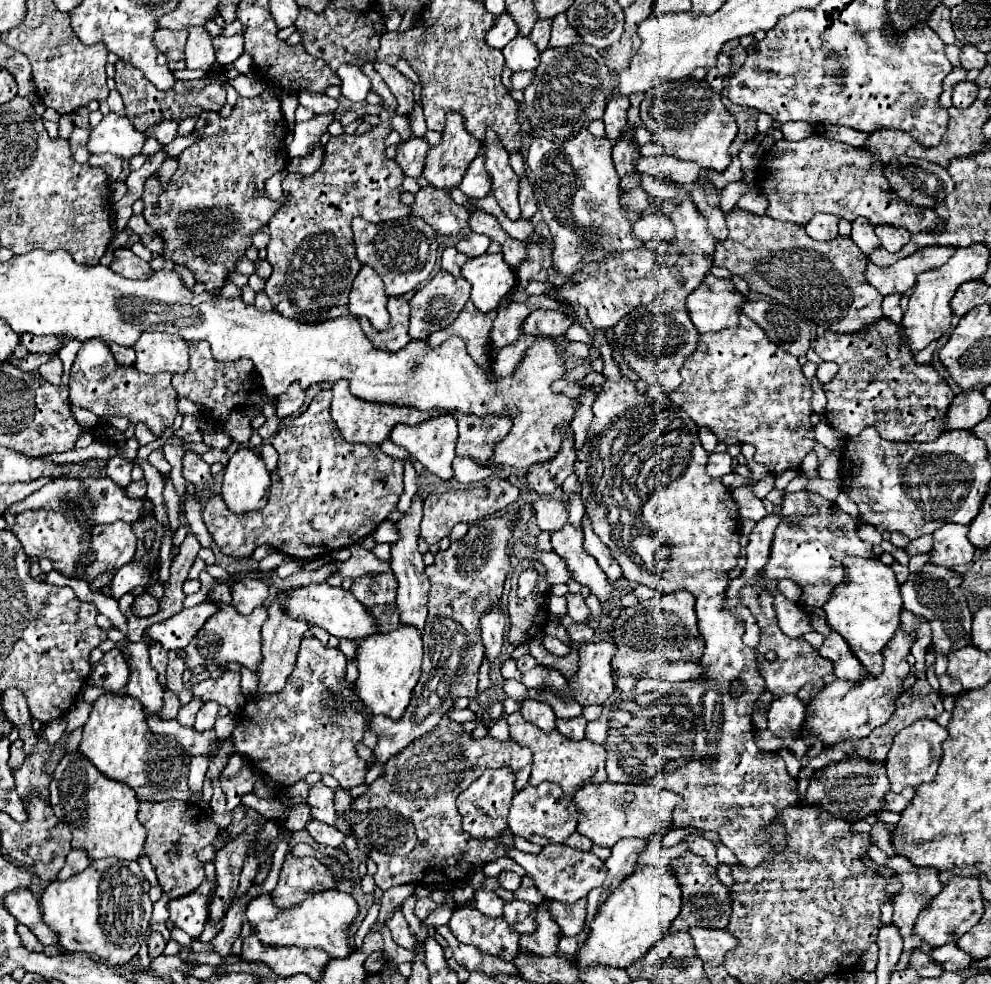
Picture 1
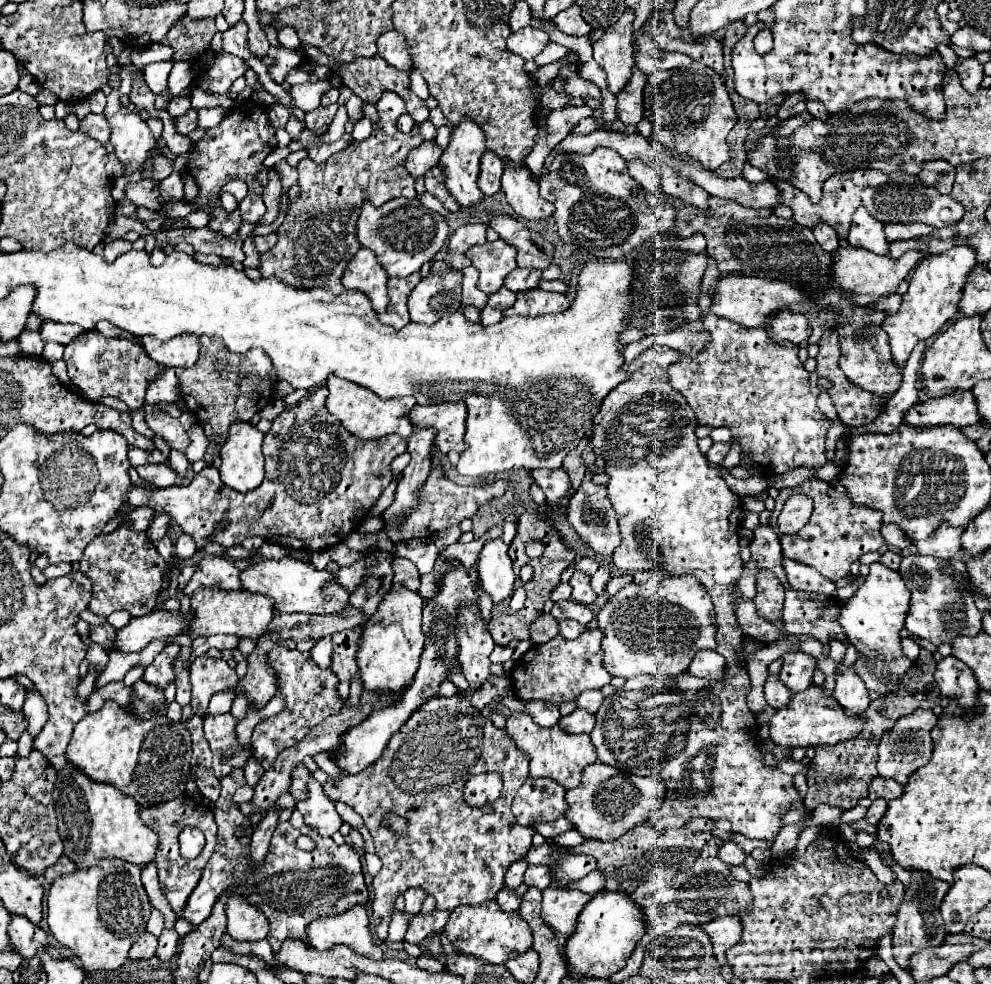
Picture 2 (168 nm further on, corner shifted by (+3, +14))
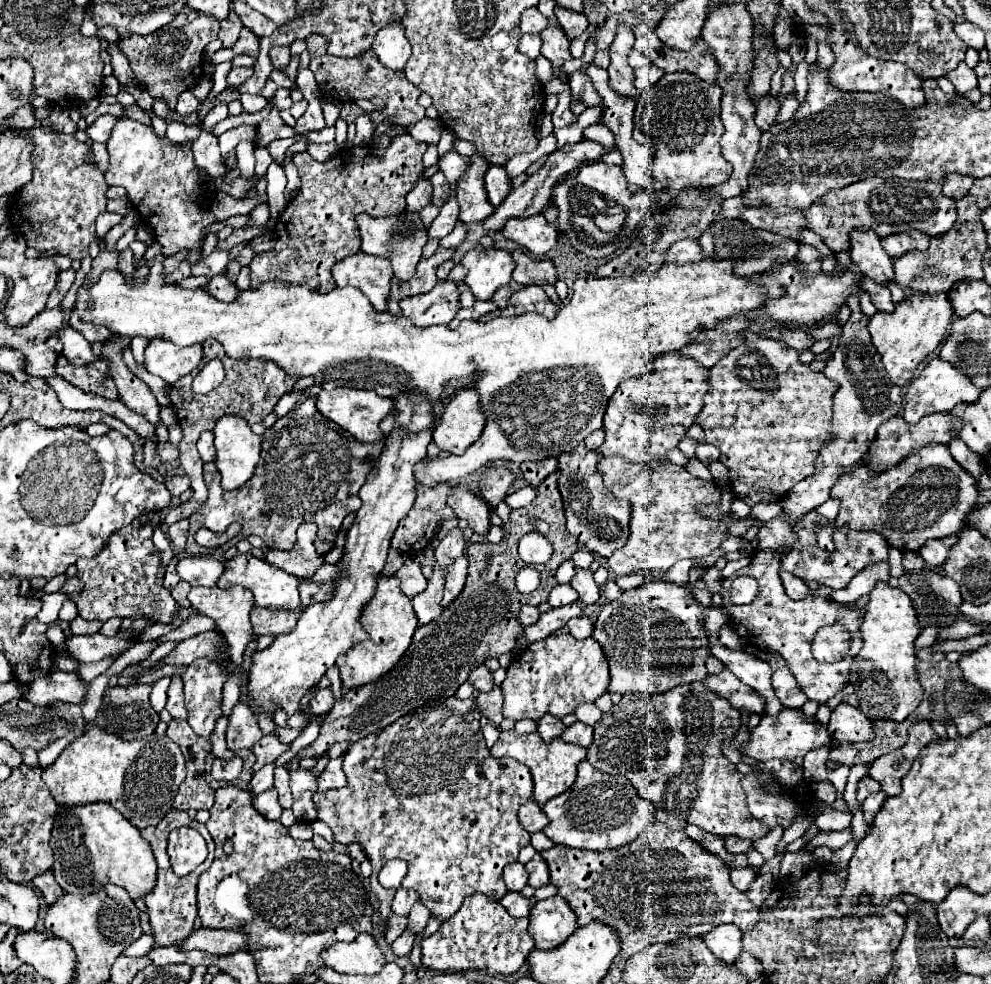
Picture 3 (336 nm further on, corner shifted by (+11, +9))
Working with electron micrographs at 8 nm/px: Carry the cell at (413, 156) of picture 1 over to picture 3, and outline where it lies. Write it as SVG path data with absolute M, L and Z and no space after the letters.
M419 177L417 183L413 185L413 191L407 195L407 207L405 211L407 213L421 213L421 209L425 205L431 205L431 183L429 179L423 179Z

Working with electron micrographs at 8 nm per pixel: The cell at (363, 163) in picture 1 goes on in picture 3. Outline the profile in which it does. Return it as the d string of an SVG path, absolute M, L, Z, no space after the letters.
M393 137L391 147L387 149L369 149L365 157L349 157L349 151L341 151L337 157L319 163L309 153L293 153L291 161L299 169L301 189L295 199L291 199L285 211L279 215L275 223L277 243L271 251L255 255L251 261L251 287L257 289L267 281L283 281L289 285L305 285L315 293L329 293L335 289L335 281L331 277L331 267L353 255L361 249L361 237L355 223L359 213L369 213L371 217L391 217L405 211L405 197L413 189L413 183L423 171L421 157L427 149L427 143L419 143L415 139L401 139Z

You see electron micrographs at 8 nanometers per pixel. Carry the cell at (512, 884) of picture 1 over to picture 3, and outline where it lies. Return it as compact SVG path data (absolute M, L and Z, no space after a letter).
M509 863L505 867L503 877L505 877L505 883L507 883L509 891L521 891L527 885L529 873L525 871L525 865L521 865L521 863Z

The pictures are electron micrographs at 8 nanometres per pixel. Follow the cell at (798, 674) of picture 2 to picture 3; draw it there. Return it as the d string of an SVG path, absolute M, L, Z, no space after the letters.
M785 667L773 673L773 691L783 707L801 709L807 703L807 695L801 691L801 687L795 683L793 675L789 675L789 669Z

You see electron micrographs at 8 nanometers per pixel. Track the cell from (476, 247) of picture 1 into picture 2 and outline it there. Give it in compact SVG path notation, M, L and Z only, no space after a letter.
M467 224L459 226L451 236L449 236L449 248L457 252L467 252L469 246L485 242L485 224Z

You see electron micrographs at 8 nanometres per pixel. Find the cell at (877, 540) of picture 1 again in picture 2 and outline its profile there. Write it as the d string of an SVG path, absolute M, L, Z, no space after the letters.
M887 524L881 527L881 534L889 545L901 550L911 544L906 534L895 524Z

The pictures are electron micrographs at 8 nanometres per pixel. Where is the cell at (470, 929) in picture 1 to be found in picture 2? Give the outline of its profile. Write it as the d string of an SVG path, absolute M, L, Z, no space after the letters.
M493 900L483 902L479 906L457 906L447 920L445 932L459 952L473 954L493 964L503 964L513 950L523 952L529 950L533 944L533 934L529 930L529 924L525 924L525 920L517 912L501 912L497 902Z

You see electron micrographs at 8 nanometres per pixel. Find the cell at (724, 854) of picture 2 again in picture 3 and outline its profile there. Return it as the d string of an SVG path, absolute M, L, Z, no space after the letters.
M745 867L745 869L733 869L731 871L731 883L733 883L733 887L737 891L743 891L743 893L751 887L755 877L757 877L757 873L753 869L749 869L749 867Z

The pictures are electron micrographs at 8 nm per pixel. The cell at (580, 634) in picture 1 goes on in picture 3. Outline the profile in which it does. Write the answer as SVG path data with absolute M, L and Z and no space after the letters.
M569 603L569 605L563 605L563 607L553 607L549 611L541 613L537 623L524 628L527 641L532 643L553 635L557 629L565 627L567 621L577 617L577 615L583 615L579 603Z

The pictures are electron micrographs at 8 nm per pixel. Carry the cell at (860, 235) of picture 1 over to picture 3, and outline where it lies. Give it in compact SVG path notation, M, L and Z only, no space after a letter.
M851 231L851 259L859 271L879 285L889 285L893 275L893 259L883 251L875 231Z

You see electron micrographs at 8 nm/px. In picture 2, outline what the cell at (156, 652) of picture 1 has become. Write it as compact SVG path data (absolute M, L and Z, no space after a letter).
M169 642L165 648L155 656L155 660L145 668L145 680L153 682L155 686L165 688L169 680L173 680L173 658L179 654L179 646Z

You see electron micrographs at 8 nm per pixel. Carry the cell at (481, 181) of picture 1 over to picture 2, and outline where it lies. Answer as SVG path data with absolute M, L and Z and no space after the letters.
M487 150L481 158L479 176L477 176L477 186L483 194L493 196L493 194L499 192L499 188L501 188L501 170L503 170L501 158L495 152Z

